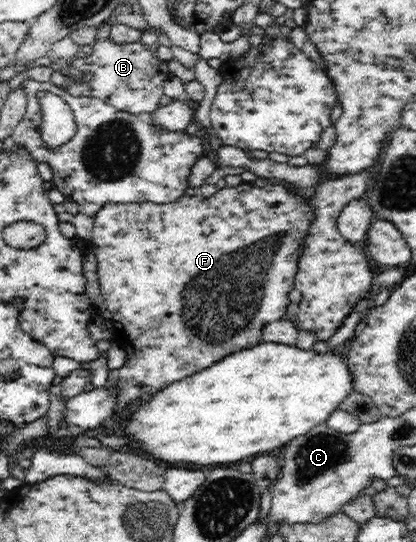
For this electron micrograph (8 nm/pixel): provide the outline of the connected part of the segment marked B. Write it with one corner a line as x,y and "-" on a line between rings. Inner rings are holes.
110,38
99,39
94,42
90,55
80,55
70,61
70,66
81,70
84,74
81,84
68,83
64,87
73,97
98,98
117,110
148,117
160,107
159,100
164,94
163,84
174,78
167,65
163,66
161,72
159,64
163,64
161,58
155,58
149,47
145,48
139,41
117,44

